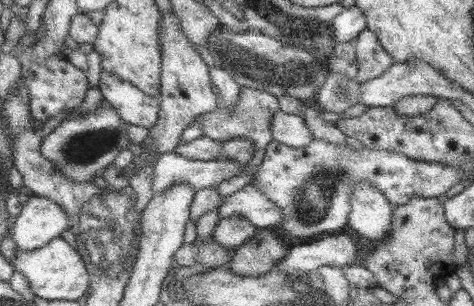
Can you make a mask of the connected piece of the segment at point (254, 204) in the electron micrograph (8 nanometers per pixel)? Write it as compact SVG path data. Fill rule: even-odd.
M253 183L244 185L226 197L224 203L217 208L218 218L239 215L246 218L255 228L274 228L282 222L284 216L281 211L271 202Z

